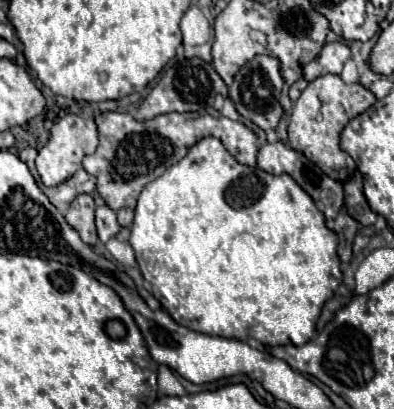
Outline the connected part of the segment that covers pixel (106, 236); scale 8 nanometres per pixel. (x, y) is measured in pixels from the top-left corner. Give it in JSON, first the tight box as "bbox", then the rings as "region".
{"bbox":[96,204,120,242],"region":[[[106,204],[96,208],[96,228],[98,228],[98,236],[102,242],[108,242],[120,230],[120,224],[116,220],[116,212],[110,210]]]}

